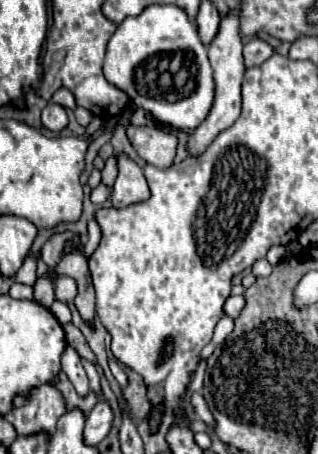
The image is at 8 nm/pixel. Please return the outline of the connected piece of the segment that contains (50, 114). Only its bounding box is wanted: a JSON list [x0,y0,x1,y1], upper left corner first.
[42,103,68,131]

